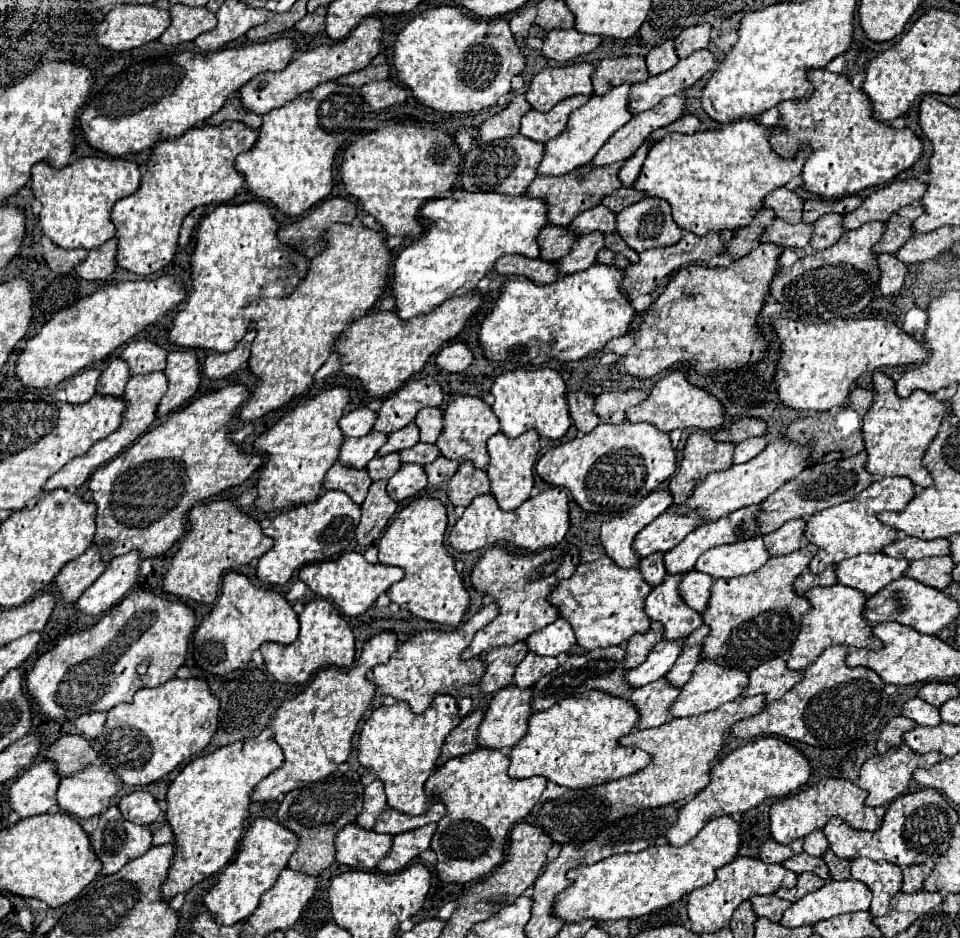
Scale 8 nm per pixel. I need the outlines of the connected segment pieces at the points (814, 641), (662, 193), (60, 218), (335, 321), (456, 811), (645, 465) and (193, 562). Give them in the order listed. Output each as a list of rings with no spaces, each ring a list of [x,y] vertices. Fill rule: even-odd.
[[[836,584],[830,588],[814,588],[804,594],[804,598],[810,602],[810,612],[802,616],[798,638],[794,640],[794,646],[790,650],[790,658],[786,660],[786,666],[790,670],[804,670],[826,646],[832,644],[844,644],[850,648],[866,648],[866,650],[878,650],[882,642],[872,634],[872,626],[862,616],[866,596],[854,588]]]
[[[748,118],[726,124],[720,130],[694,132],[692,136],[668,134],[662,140],[654,142],[654,146],[650,148],[642,172],[634,182],[634,188],[644,192],[646,196],[666,200],[672,208],[674,222],[686,232],[692,232],[696,236],[706,236],[708,232],[736,230],[752,222],[754,214],[762,210],[762,200],[768,192],[784,186],[786,182],[790,182],[802,172],[802,164],[808,156],[806,148],[802,148],[794,160],[782,160],[770,150],[768,136],[770,136],[770,128],[764,128],[756,120],[748,120]]]
[[[80,158],[60,170],[40,162],[32,168],[30,188],[34,198],[42,204],[40,228],[60,248],[92,250],[114,238],[116,228],[110,222],[112,206],[138,190],[140,172],[138,164],[124,158]]]
[[[334,224],[326,234],[326,248],[310,260],[306,278],[286,298],[262,298],[246,306],[244,316],[254,322],[256,338],[250,346],[248,370],[258,378],[254,392],[236,414],[240,422],[254,422],[268,412],[302,394],[314,380],[316,370],[334,350],[334,342],[352,322],[356,310],[368,312],[382,294],[392,250],[384,244],[384,234],[360,224]]]
[[[478,748],[470,754],[464,754],[460,758],[448,760],[444,766],[436,768],[434,774],[426,780],[424,790],[440,800],[446,806],[446,816],[438,822],[438,830],[432,838],[430,848],[436,852],[436,874],[446,884],[466,884],[472,880],[478,880],[480,876],[494,870],[504,860],[504,848],[508,842],[510,828],[520,822],[532,806],[542,796],[548,780],[542,776],[526,778],[526,780],[514,780],[508,776],[508,756],[500,750],[486,750]]]
[[[622,422],[618,426],[598,424],[590,434],[578,434],[574,440],[548,450],[536,464],[536,474],[544,482],[548,482],[550,486],[566,488],[582,510],[600,514],[620,514],[628,510],[630,506],[638,504],[646,494],[656,490],[658,484],[668,480],[674,472],[676,472],[676,454],[672,450],[668,434],[644,422],[642,424]]]
[[[224,498],[196,504],[188,512],[186,534],[182,536],[178,552],[174,554],[170,568],[162,580],[162,590],[166,594],[188,598],[198,604],[212,604],[218,596],[222,576],[236,566],[244,566],[254,558],[260,558],[270,550],[270,546],[272,538],[266,538],[260,524],[242,514],[232,500]]]

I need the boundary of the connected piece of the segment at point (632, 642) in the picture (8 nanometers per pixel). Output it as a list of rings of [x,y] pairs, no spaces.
[[[650,622],[650,632],[634,634],[626,644],[626,670],[636,668],[642,660],[646,660],[648,652],[654,648],[656,642],[662,640],[662,626],[658,622]]]

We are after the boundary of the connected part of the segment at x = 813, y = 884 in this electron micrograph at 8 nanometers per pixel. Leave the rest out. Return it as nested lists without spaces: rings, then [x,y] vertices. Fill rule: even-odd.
[[[804,872],[804,874],[800,874],[800,876],[798,876],[798,884],[796,884],[796,896],[798,896],[798,898],[802,898],[804,894],[818,890],[822,884],[824,884],[824,880],[822,880],[822,878],[818,878],[818,876],[810,874],[810,872]]]

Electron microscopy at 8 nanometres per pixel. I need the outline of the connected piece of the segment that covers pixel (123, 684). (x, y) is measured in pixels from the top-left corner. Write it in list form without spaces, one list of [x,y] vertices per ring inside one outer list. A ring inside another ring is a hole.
[[[136,590],[128,598],[124,598],[118,606],[108,610],[98,624],[62,638],[54,650],[40,656],[34,662],[32,672],[26,676],[28,694],[36,702],[38,712],[48,720],[74,720],[90,712],[108,712],[116,704],[132,702],[132,696],[144,686],[152,688],[174,678],[176,670],[186,660],[186,652],[194,628],[196,628],[194,612],[184,602],[156,596],[150,590]],[[146,656],[150,658],[150,668],[144,676],[140,676],[136,672],[136,666]]]

